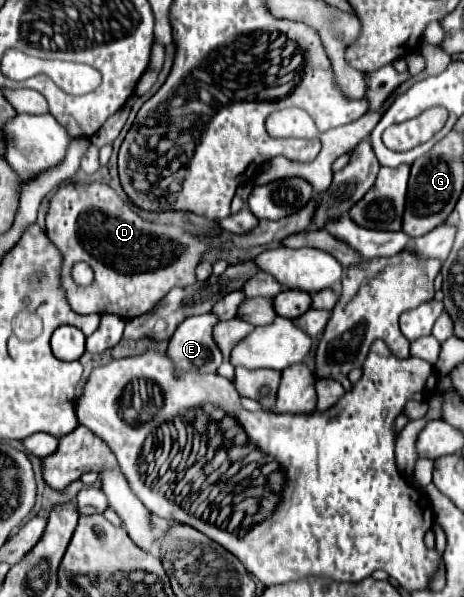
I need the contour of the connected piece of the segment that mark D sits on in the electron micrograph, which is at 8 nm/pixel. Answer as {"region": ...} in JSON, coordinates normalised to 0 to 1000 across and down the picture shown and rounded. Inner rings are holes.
{"region":[[[147,308],[129,312],[108,335],[99,358],[99,392],[138,425],[134,479],[147,492],[151,513],[168,526],[233,523],[280,536],[328,519],[345,506],[345,499],[366,489],[366,482],[397,482],[418,476],[422,446],[448,412],[530,415],[608,405],[629,392],[664,385],[677,355],[681,332],[672,332],[651,352],[608,369],[560,369],[556,382],[534,392],[504,395],[496,389],[478,389],[461,392],[453,402],[431,402],[422,392],[384,379],[328,375],[319,369],[306,369],[293,358],[284,338],[254,328],[233,308]],[[164,439],[190,439],[198,446],[203,472],[194,479],[164,479],[164,472],[155,469],[155,446]]]}

